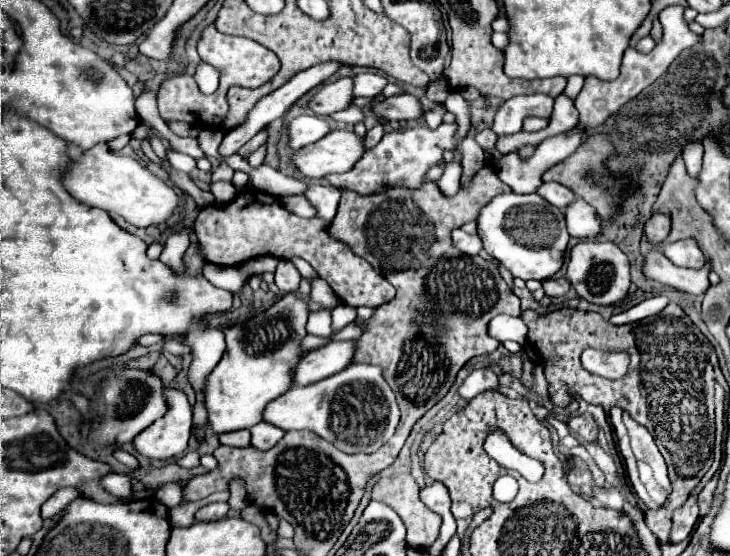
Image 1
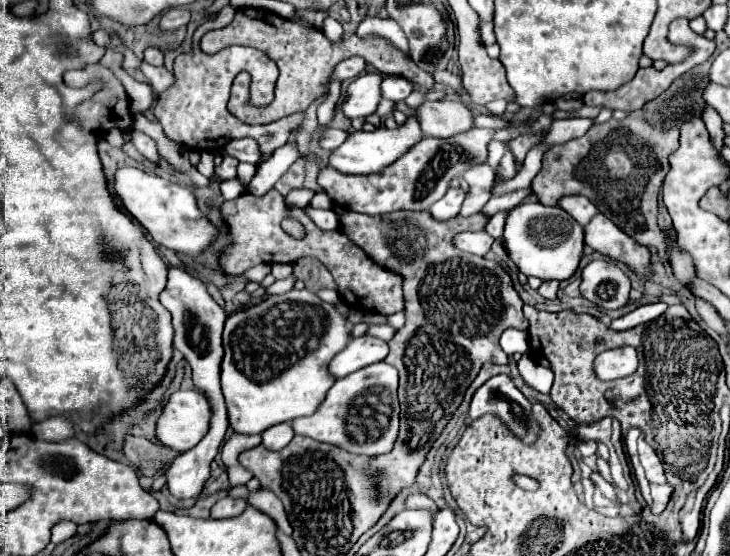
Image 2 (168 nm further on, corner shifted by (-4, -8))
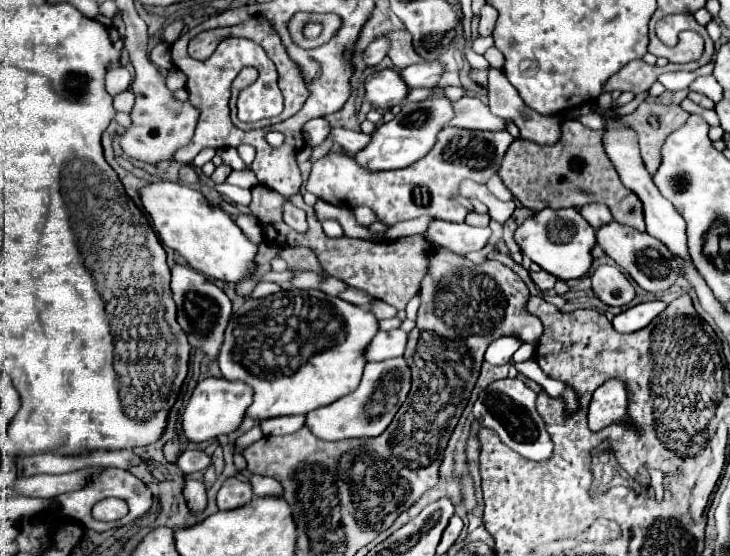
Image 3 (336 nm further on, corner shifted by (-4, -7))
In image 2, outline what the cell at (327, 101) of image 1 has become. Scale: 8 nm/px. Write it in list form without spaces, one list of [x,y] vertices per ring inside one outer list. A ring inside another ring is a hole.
[[[363,73],[357,77],[349,89],[347,89],[347,99],[343,103],[343,113],[349,119],[355,117],[367,117],[377,111],[381,97],[381,73]]]

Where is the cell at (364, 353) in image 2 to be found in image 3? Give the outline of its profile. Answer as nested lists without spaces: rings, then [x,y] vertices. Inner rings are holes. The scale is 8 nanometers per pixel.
[[[391,330],[391,332],[377,332],[373,336],[373,342],[367,344],[363,356],[367,362],[381,362],[389,358],[403,356],[407,342],[407,332],[403,330]]]

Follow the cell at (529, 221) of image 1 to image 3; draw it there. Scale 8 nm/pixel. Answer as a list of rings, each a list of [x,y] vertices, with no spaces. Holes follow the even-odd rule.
[[[543,208],[531,214],[515,230],[515,242],[519,244],[521,252],[529,256],[535,264],[539,264],[545,272],[557,276],[559,280],[571,280],[571,278],[581,278],[593,262],[591,248],[595,244],[595,230],[585,222],[585,218],[581,218],[581,214],[575,208],[561,208],[561,210]],[[555,224],[559,224],[557,234],[555,234]]]

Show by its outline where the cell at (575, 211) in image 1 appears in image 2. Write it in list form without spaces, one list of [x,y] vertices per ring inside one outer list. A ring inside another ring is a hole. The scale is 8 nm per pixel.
[[[597,215],[589,221],[589,225],[585,225],[585,243],[597,253],[625,263],[641,279],[651,279],[655,275],[651,265],[651,251],[641,247],[633,237],[625,235],[605,215]]]

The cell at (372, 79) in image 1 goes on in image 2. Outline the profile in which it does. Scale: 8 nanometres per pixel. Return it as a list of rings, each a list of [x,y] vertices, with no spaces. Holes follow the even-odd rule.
[[[389,75],[383,79],[381,89],[383,89],[383,97],[391,99],[391,101],[403,101],[411,91],[413,91],[413,81],[405,79],[405,77],[395,77]]]

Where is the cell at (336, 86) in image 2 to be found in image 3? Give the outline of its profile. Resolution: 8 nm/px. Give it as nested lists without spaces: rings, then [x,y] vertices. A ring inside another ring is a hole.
[[[321,117],[312,119],[303,126],[303,136],[307,146],[319,146],[329,132],[331,132],[329,122],[321,122]]]

